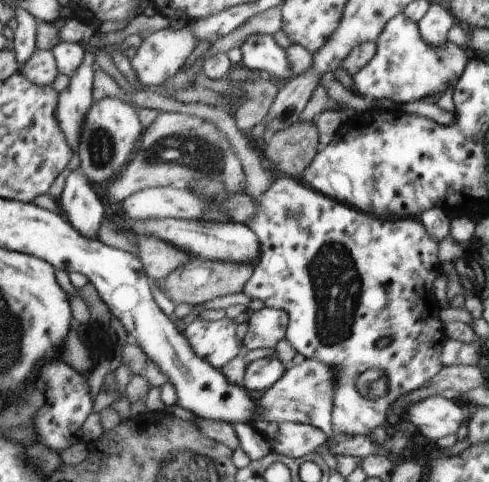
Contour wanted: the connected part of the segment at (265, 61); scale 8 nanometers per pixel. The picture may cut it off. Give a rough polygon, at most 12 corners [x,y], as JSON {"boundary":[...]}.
{"boundary":[[273,35],[248,36],[243,66],[278,80],[294,76],[286,49]]}

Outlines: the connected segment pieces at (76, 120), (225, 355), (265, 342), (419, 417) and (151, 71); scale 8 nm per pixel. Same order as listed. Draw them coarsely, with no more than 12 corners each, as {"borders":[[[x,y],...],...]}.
{"borders":[[[96,56],[82,66],[60,95],[57,118],[79,170],[82,122],[93,103]],[[194,319],[184,336],[216,369],[240,354],[236,322]],[[264,307],[252,311],[243,344],[274,348],[285,337],[289,316]],[[438,393],[408,406],[400,420],[426,438],[456,434],[466,414]],[[193,19],[143,38],[129,61],[138,82],[157,90],[200,44]]]}

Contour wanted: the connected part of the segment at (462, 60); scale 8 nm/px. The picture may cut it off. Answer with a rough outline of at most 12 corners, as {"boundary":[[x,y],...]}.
{"boundary":[[388,20],[352,88],[398,106],[444,94],[469,60]]}

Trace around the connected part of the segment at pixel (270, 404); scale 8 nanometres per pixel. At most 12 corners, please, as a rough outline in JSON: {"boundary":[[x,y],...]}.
{"boundary":[[320,360],[291,364],[256,399],[252,422],[312,424],[327,440],[334,370]]}

